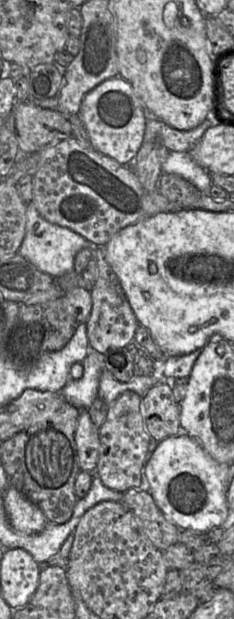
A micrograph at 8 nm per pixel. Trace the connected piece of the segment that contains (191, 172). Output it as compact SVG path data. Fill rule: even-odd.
M168 152L162 164L162 173L182 177L203 194L208 194L212 186L209 172L199 166L188 152Z

